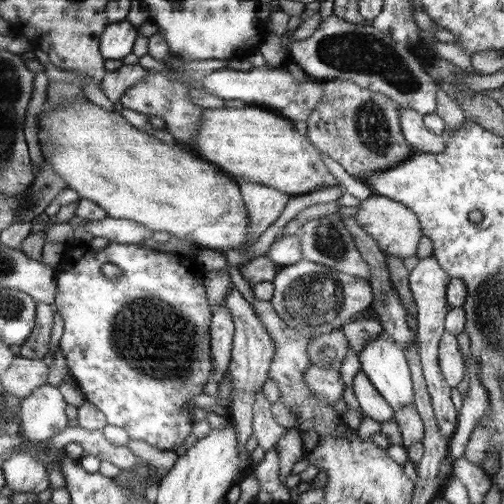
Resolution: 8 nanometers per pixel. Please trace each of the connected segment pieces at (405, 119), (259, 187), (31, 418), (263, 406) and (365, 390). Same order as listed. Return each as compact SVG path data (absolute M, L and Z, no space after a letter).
M401 106L401 131L415 151L435 155L445 150L445 138L426 128L424 115L413 108Z
M238 178L236 183L240 186L245 208L248 210L249 224L252 225L249 227L249 239L236 249L249 251L256 239L280 218L291 195L250 179Z
M48 383L36 388L30 397L22 399L20 415L24 445L42 444L65 430L69 426L69 420L64 412L66 405L59 388Z
M262 389L258 390L252 408L252 438L256 439L258 447L262 448L265 452L276 446L278 441L287 432L280 424L276 423L270 409L272 409L270 400L266 400Z
M362 371L354 376L352 390L356 400L360 403L362 412L379 423L390 422L394 418L395 411L388 405L385 398L377 392Z

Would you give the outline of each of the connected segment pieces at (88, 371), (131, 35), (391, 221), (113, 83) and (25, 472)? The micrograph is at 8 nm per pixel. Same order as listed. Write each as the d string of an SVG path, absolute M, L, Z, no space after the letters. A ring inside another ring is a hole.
M110 241L103 250L95 250L91 246L81 243L68 244L66 254L62 262L56 266L57 293L55 306L64 321L63 335L60 338L59 349L62 350L66 361L68 361L68 372L78 384L85 401L94 404L100 412L105 414L107 424L124 428L130 439L144 441L152 447L161 450L171 450L176 446L184 445L184 440L190 436L194 420L188 412L188 404L192 398L202 394L202 389L213 379L213 358L210 358L210 304L206 296L206 288L202 284L204 278L204 266L200 259L188 258L187 264L182 262L180 254L168 254L168 252L157 249L146 248L142 244L118 244ZM111 262L116 264L122 274L118 278L108 279L101 271L101 266Z
M124 19L122 22L110 23L100 38L101 55L106 60L120 60L132 52L138 32L136 27Z
M376 194L368 200L361 201L358 207L358 213L354 217L376 240L384 253L393 254L401 259L417 256L419 240L424 238L424 230L421 228L420 218L413 209L390 197Z
M138 63L122 65L114 71L108 71L101 81L102 90L113 102L118 103L122 95L137 82L148 77L150 70L143 68Z
M20 452L8 457L1 464L1 469L8 488L16 493L39 494L50 487L48 468L30 452Z

